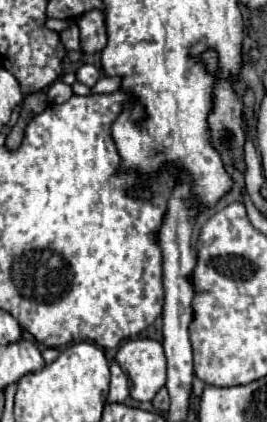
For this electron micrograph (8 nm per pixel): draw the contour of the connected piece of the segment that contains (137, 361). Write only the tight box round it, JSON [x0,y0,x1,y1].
[117,338,167,402]

